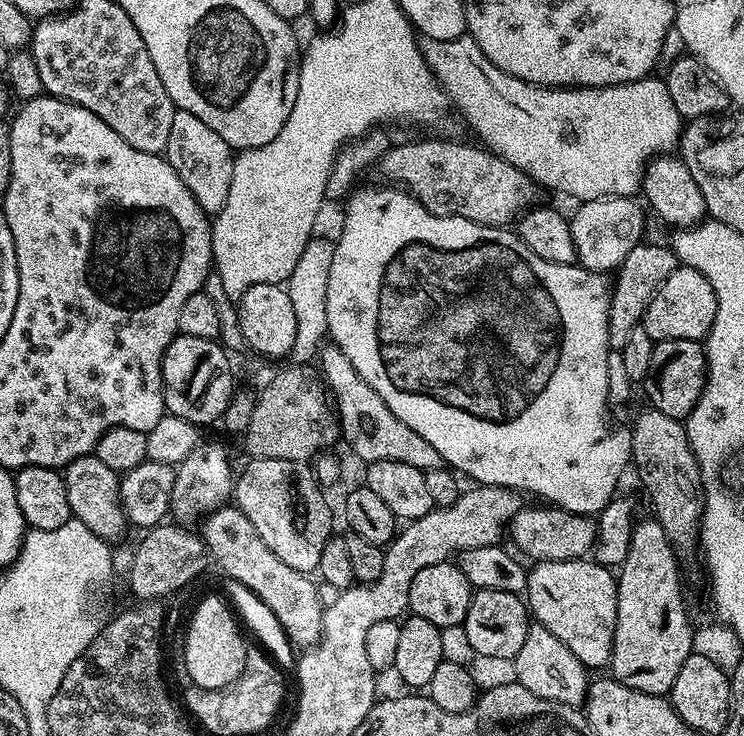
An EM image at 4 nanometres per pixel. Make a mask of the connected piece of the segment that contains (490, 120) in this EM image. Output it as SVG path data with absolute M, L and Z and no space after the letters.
M467 34L454 38L453 40L420 40L420 49L428 63L428 69L436 75L437 82L447 94L449 101L460 111L465 122L472 127L476 134L477 141L483 142L490 151L500 156L508 163L512 163L520 171L524 171L532 181L537 185L545 184L548 188L553 188L556 192L565 192L568 196L573 196L576 202L585 200L597 200L603 196L630 196L635 197L641 191L644 170L649 163L656 159L657 156L663 156L671 153L679 145L680 134L682 131L682 117L674 106L674 101L670 98L670 90L666 90L663 79L645 78L635 80L629 84L614 84L611 88L546 88L542 84L531 84L522 78L514 78L514 74L506 74L506 70L498 70L486 54L482 54L482 46L474 42L474 38Z

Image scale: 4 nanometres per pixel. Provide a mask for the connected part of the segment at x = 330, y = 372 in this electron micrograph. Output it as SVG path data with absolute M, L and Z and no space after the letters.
M324 346L319 349L318 365L319 375L322 377L327 391L330 393L331 403L334 405L334 413L339 420L339 435L342 440L352 447L352 452L358 459L368 464L379 460L393 460L394 462L406 462L406 466L414 466L419 472L429 472L431 468L441 463L438 450L422 438L406 422L402 422L378 398L378 394L367 382L354 370L350 358L342 354L342 350L335 346Z

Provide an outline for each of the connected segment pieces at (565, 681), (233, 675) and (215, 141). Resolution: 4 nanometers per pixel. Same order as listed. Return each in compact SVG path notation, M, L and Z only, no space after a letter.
M533 623L526 634L526 642L522 642L522 650L518 650L514 661L516 667L515 683L521 684L530 694L538 694L538 698L546 698L550 702L565 704L571 708L580 708L588 699L590 683L589 669L584 667L578 658L550 630L541 624Z
M208 596L192 612L188 633L184 636L184 668L193 685L211 690L227 690L243 674L248 644L244 640L242 624L234 615L227 599Z
M178 114L174 118L174 126L170 126L170 142L166 149L166 159L170 166L186 182L190 194L202 206L202 210L215 214L226 206L226 194L230 194L230 178L232 177L232 161L234 149L225 140L218 138L206 122L187 114Z

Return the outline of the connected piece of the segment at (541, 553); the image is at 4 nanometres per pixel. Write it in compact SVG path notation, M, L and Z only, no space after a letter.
M522 506L518 514L506 529L507 535L512 536L516 543L517 553L525 552L529 561L539 562L549 560L578 560L587 557L596 546L597 521L591 516L583 516L577 512L567 512L565 508L555 506L540 506L544 508L528 508Z

